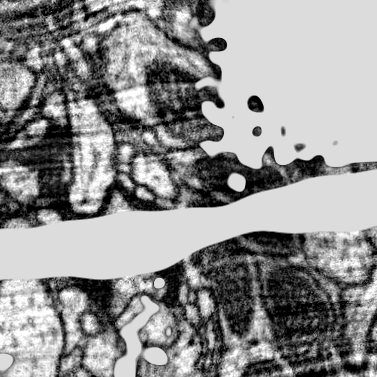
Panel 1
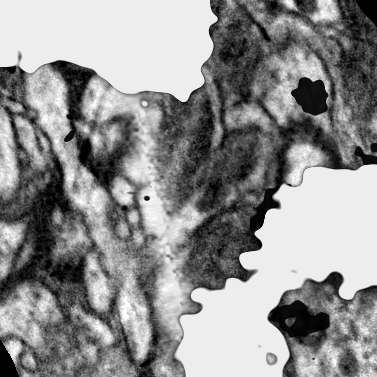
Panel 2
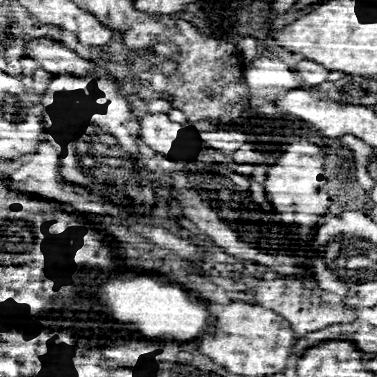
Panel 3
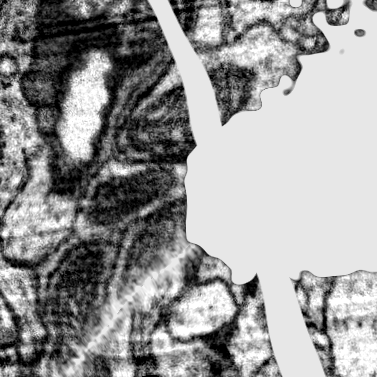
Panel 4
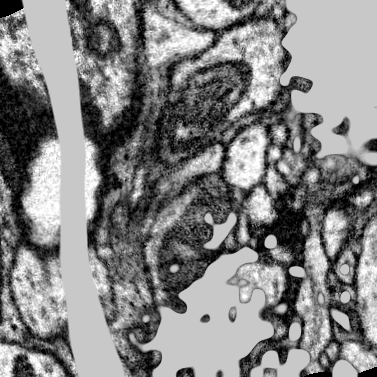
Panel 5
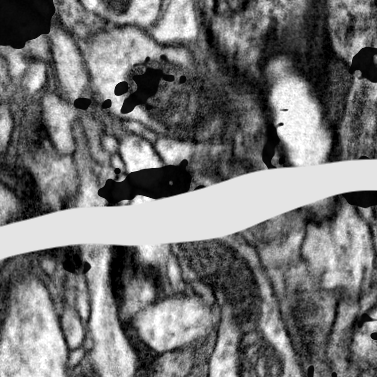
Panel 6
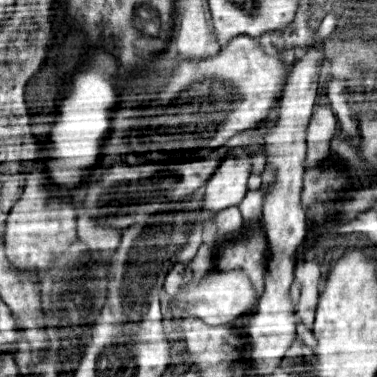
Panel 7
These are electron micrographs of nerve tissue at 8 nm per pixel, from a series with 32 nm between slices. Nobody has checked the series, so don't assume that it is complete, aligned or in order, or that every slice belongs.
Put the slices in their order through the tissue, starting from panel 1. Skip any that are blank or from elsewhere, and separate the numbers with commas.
1, 4, 7, 2, 6, 5, 3

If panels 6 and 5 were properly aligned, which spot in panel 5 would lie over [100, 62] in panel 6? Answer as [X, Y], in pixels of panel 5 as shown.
[268, 50]

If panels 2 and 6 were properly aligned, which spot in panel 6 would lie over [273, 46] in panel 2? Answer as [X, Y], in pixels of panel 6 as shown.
[338, 292]

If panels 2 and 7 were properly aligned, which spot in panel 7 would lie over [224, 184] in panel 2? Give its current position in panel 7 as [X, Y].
[149, 186]

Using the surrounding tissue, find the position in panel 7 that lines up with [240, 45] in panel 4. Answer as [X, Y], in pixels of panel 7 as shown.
[222, 57]

